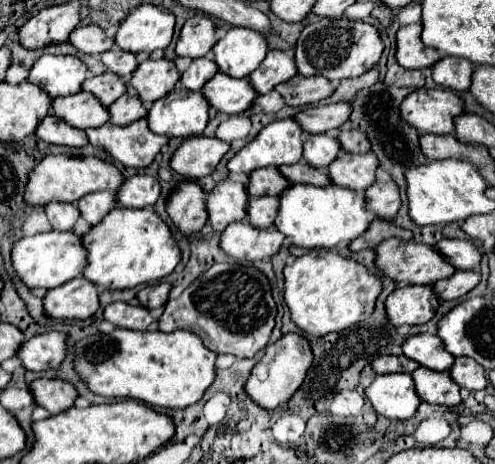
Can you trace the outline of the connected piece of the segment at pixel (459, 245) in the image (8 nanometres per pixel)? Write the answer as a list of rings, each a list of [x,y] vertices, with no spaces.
[[[441,239],[433,245],[435,251],[439,251],[455,269],[475,269],[479,265],[479,251],[471,241],[459,241],[459,239]]]

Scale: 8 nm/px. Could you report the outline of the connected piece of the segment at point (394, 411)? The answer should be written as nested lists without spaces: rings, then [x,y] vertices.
[[[409,373],[377,375],[365,389],[365,395],[379,415],[399,421],[411,419],[421,403]]]

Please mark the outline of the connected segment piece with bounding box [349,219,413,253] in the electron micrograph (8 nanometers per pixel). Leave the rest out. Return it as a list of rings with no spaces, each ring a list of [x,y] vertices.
[[[375,219],[375,221],[367,227],[367,231],[349,245],[349,249],[351,249],[353,253],[357,253],[357,251],[361,251],[361,249],[373,249],[375,243],[381,243],[383,239],[389,239],[389,237],[399,237],[399,239],[409,241],[409,239],[413,239],[413,233],[407,231],[407,229],[401,229],[401,227],[393,225],[391,221]]]

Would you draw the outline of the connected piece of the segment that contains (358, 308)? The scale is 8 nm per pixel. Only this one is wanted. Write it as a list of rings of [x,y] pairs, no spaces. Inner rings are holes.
[[[309,251],[283,269],[285,303],[291,311],[291,321],[313,337],[323,337],[333,331],[343,331],[365,321],[381,293],[379,277],[371,275],[361,263],[345,259],[331,251]]]

